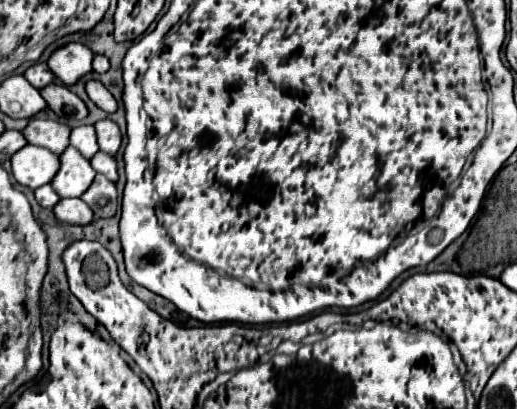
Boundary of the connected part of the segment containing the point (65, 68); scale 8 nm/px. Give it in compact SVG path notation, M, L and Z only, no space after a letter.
M72 42L72 44L56 50L50 56L48 66L56 78L60 78L66 86L72 86L82 76L92 72L92 58L94 58L94 54L88 46Z

